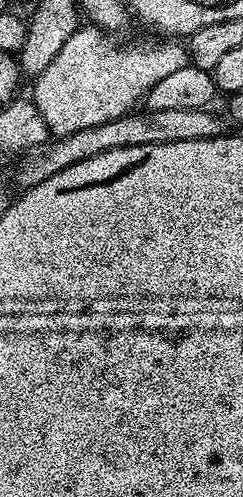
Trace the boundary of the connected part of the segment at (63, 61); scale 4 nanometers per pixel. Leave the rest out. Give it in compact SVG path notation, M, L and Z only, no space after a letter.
M84 24L73 35L69 35L69 40L66 41L65 47L61 47L61 51L57 51L57 56L53 59L53 63L49 63L49 67L45 67L45 71L41 71L38 77L34 78L35 94L33 100L37 111L41 111L41 119L45 119L45 127L48 134L52 138L64 137L65 135L73 135L73 131L82 131L85 127L97 127L97 123L109 123L109 119L117 119L121 115L132 112L136 108L135 105L146 98L147 92L152 89L161 79L165 79L172 71L177 71L181 67L185 67L189 63L189 53L186 48L183 49L182 44L171 43L175 45L118 45L115 41L110 41L108 34L104 30L90 24Z

